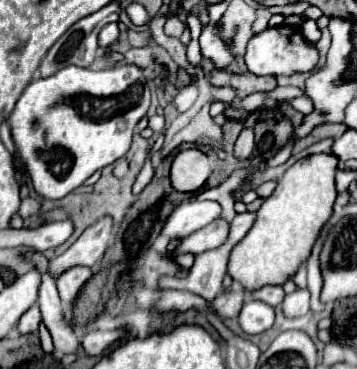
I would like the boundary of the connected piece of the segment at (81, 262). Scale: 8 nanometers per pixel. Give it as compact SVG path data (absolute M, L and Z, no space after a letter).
M105 216L97 224L89 226L69 250L65 250L63 254L49 262L49 274L57 278L73 266L93 268L103 258L105 250L111 244L111 238L113 238L113 220Z

